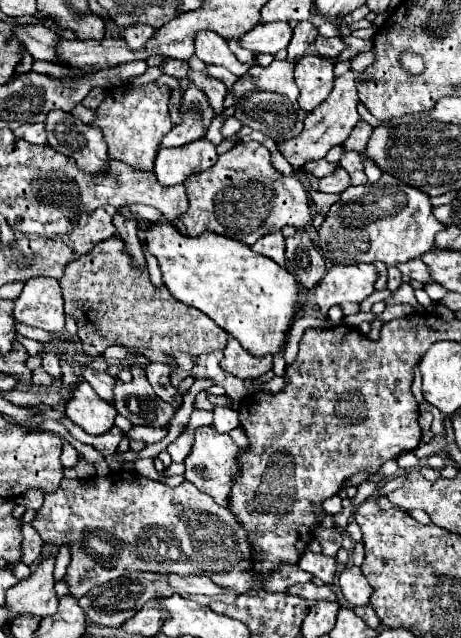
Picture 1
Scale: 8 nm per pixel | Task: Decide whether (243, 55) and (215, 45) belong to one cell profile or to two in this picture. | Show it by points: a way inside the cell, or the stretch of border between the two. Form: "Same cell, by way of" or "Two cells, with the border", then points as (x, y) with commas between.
Two cells, with the border (227, 40), (230, 50), (237, 56), (237, 59), (240, 62), (242, 62), (242, 64), (249, 64)

